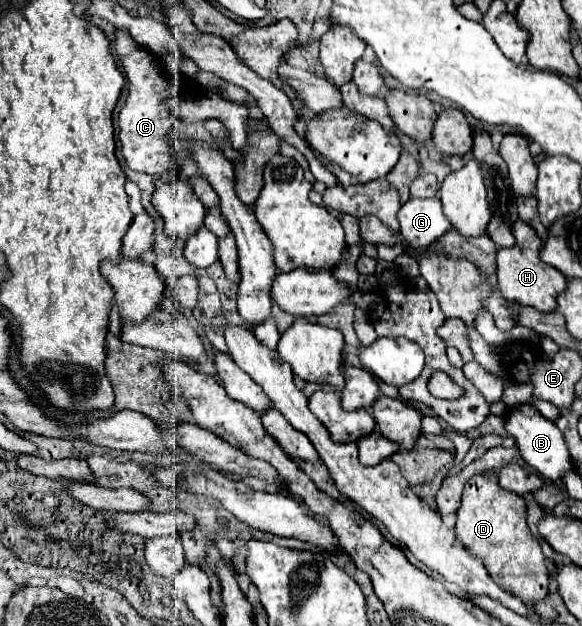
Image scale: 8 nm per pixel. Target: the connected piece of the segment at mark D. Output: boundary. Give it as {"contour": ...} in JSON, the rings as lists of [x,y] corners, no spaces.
{"contour":[[[493,471],[473,475],[465,483],[463,501],[457,511],[455,531],[459,541],[477,557],[485,561],[489,575],[513,595],[521,597],[527,605],[545,599],[549,569],[539,541],[529,533],[525,521],[525,499],[499,487],[497,475]]]}

